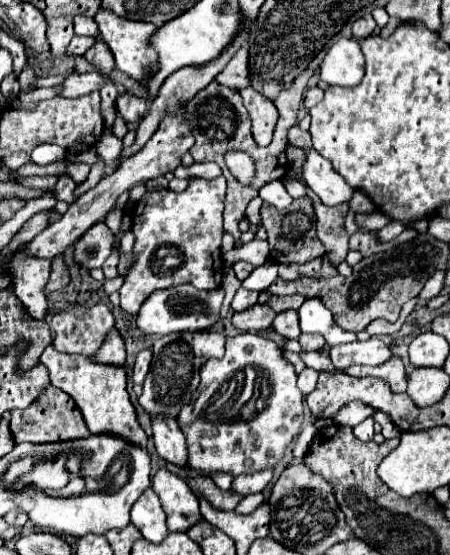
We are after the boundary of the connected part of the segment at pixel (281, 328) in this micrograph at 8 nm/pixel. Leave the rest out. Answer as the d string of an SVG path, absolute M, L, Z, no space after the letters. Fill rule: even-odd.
M285 310L281 314L277 314L277 318L273 320L273 330L277 334L281 334L283 338L293 338L297 340L301 330L299 330L299 318L295 310Z

